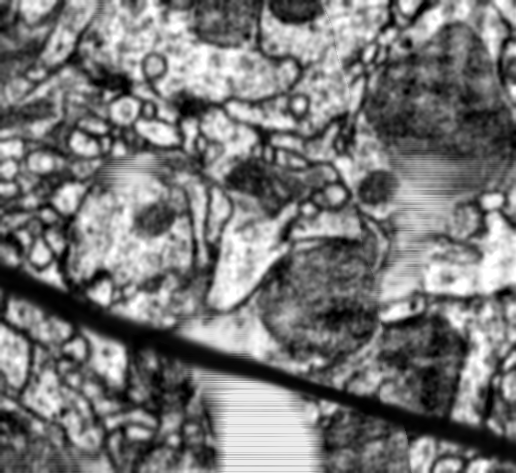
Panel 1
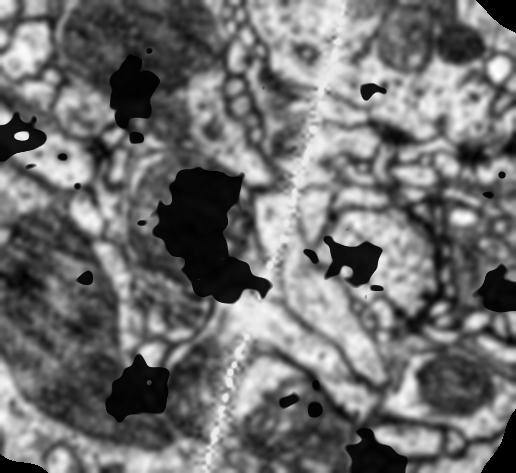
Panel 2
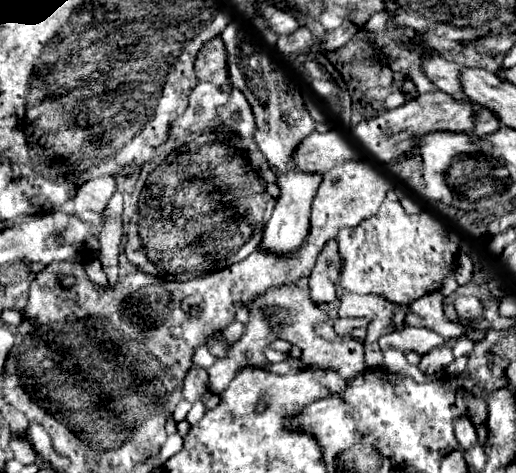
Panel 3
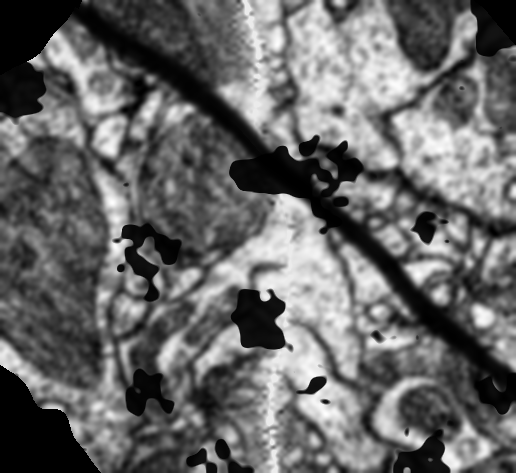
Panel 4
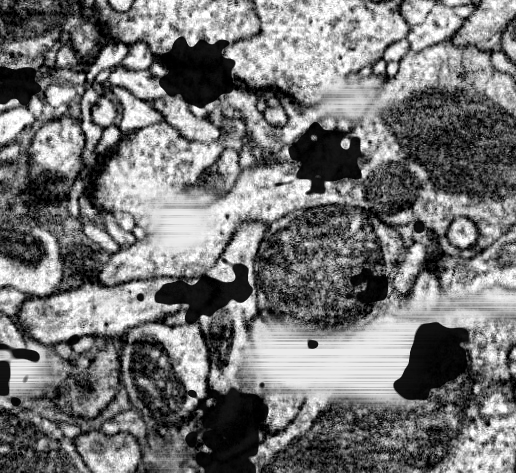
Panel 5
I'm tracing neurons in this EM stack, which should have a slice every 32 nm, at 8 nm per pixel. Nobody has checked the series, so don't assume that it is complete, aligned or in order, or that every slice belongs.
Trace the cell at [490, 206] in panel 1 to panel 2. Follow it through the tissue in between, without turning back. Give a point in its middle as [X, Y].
[54, 77]

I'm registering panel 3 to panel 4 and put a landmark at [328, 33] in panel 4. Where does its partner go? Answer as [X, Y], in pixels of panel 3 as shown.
[207, 471]

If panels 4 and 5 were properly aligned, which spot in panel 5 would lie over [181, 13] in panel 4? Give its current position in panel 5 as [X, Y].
[466, 111]

